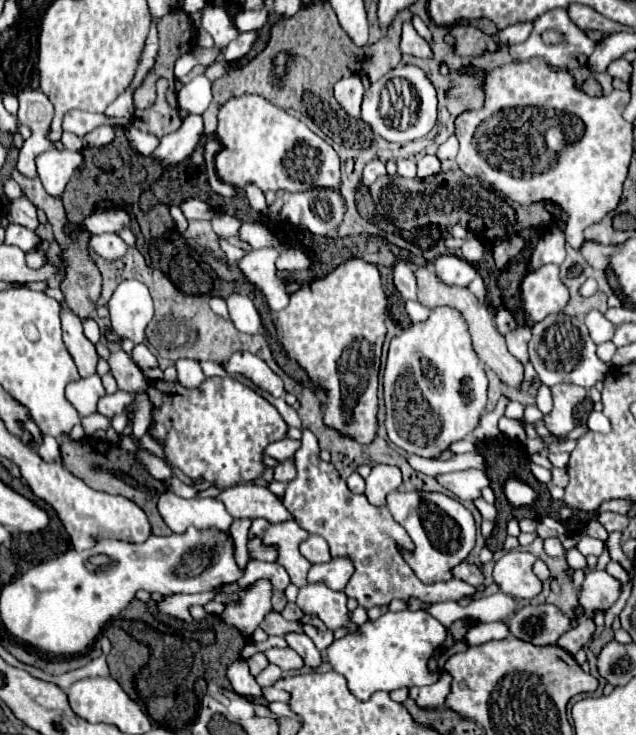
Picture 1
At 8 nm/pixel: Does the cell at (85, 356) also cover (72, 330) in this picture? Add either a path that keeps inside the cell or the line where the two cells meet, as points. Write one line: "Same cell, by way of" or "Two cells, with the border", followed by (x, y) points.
Same cell, by way of (75, 344)

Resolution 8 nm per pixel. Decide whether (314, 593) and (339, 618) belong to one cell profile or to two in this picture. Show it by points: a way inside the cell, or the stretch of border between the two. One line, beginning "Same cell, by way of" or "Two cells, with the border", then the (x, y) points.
Same cell, by way of (330, 602)

